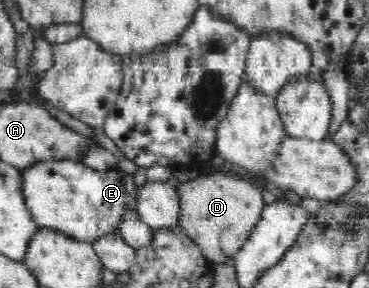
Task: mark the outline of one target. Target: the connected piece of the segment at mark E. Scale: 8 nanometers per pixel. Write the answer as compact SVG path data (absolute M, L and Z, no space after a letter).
M45 161L43 163L39 163L37 165L33 165L29 169L23 169L20 171L23 175L23 197L24 201L28 205L28 209L32 213L32 217L35 219L36 223L40 227L47 227L58 231L59 233L63 233L72 239L77 239L78 241L89 241L92 243L93 241L97 241L99 238L103 236L107 236L109 234L113 234L118 230L119 221L122 219L122 216L125 214L125 211L135 211L137 202L138 202L138 194L139 190L137 185L133 182L133 175L127 174L124 171L100 171L97 169L93 169L92 167L85 166L82 162L79 161Z

